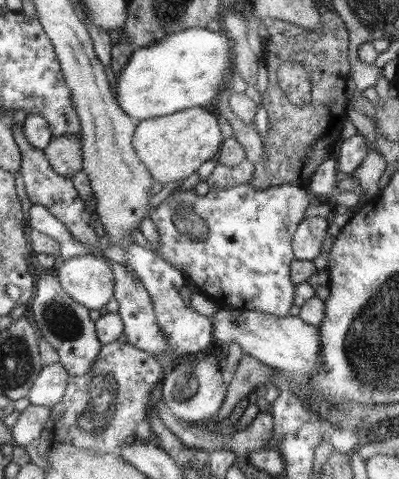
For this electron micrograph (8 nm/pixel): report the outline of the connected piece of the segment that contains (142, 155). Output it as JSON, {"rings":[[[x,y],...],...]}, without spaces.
{"rings":[[[185,108],[174,114],[139,121],[133,134],[132,147],[154,180],[160,184],[182,181],[207,160],[215,160],[224,137],[213,109]]]}

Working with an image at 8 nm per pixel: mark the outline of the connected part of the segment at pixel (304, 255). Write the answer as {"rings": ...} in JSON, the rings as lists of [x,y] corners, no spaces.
{"rings":[[[320,215],[302,219],[292,237],[292,252],[296,260],[314,260],[326,240],[329,223]]]}

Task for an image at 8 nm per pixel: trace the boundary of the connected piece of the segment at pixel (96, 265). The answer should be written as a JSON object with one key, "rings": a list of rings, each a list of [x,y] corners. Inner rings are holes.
{"rings":[[[88,254],[64,260],[57,277],[68,296],[89,310],[100,310],[114,294],[111,266],[98,256]]]}

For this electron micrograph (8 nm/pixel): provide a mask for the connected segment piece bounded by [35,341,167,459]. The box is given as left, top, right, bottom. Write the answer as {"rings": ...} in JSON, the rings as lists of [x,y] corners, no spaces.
{"rings":[[[114,341],[103,345],[88,374],[68,378],[62,400],[51,408],[52,414],[35,442],[38,456],[46,459],[52,448],[70,443],[94,454],[115,452],[122,444],[135,439],[138,425],[152,410],[152,392],[166,373],[158,359],[131,344]]]}

